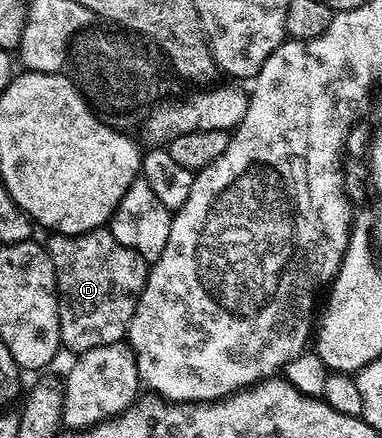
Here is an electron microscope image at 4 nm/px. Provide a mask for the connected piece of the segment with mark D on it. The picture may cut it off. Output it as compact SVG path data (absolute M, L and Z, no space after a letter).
M109 229L80 235L52 234L45 246L53 261L59 293L59 342L72 353L126 340L127 326L147 284L149 265L133 249L121 245Z

